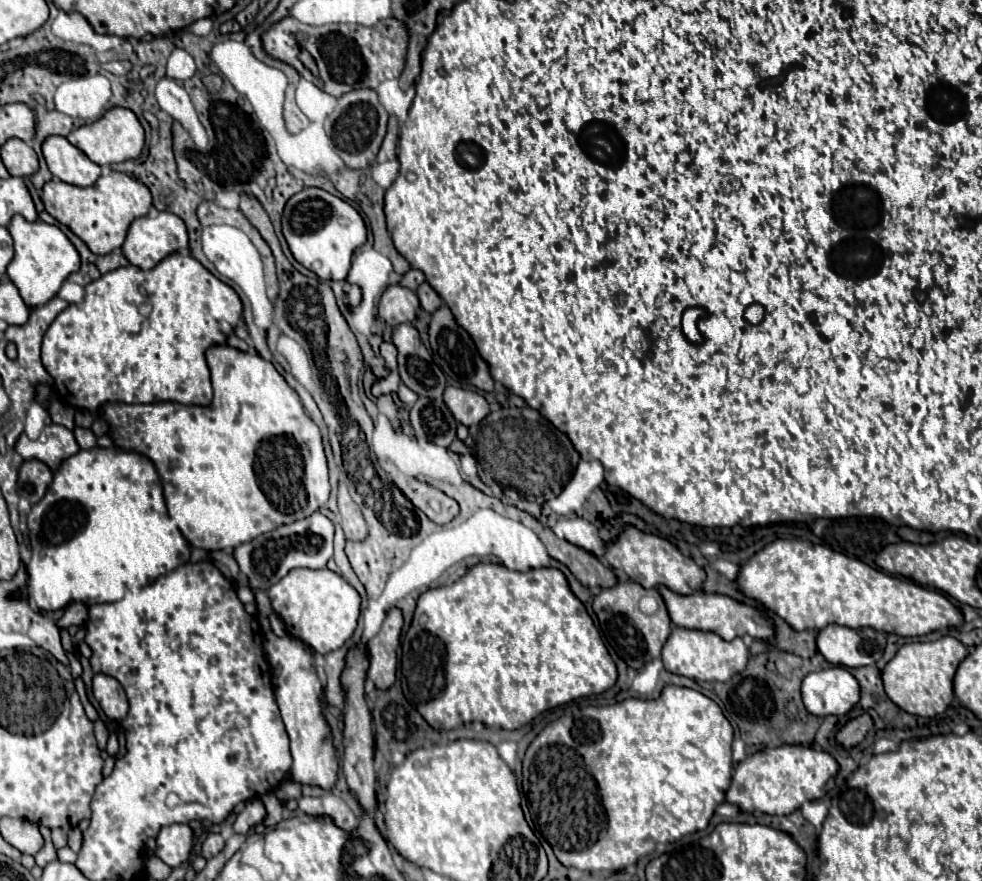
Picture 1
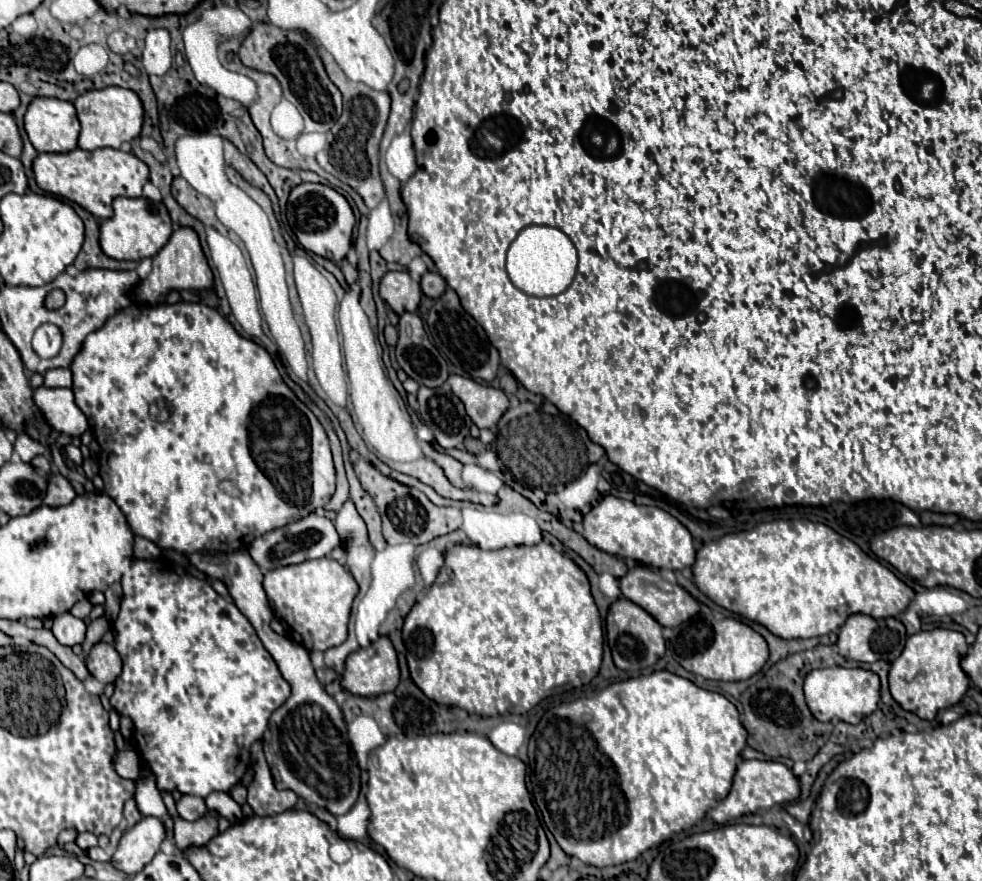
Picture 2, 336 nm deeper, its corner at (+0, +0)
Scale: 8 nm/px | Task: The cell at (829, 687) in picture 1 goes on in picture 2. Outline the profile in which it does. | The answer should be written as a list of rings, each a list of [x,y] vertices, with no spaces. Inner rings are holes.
[[[826,667],[814,669],[806,675],[804,681],[804,695],[806,705],[818,721],[846,721],[846,723],[860,723],[864,717],[874,713],[878,699],[880,699],[880,677],[874,671],[862,667]]]

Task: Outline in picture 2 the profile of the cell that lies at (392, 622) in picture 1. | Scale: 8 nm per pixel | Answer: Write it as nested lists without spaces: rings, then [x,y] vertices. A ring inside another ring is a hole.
[[[380,637],[368,649],[358,649],[346,659],[346,669],[342,673],[344,691],[370,697],[394,691],[400,679],[398,657],[388,637]]]

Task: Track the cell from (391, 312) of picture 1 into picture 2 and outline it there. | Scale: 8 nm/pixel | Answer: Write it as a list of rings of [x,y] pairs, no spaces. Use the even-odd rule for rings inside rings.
[[[390,271],[382,277],[380,295],[398,315],[404,311],[416,311],[422,291],[420,285],[408,275],[408,271]]]

